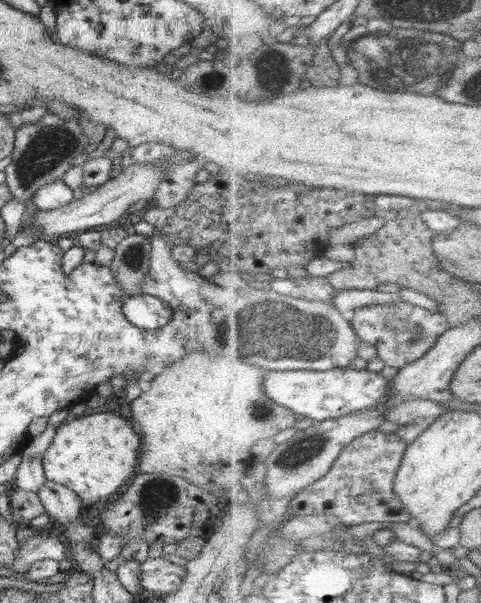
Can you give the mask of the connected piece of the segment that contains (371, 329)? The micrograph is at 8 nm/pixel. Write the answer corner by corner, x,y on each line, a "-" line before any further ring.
406,302
393,303
393,305
369,305
357,309
350,318
363,343
375,345
378,356
382,357
390,367
399,371
411,365
410,363
424,358
437,345
439,338
452,328
445,314
434,313
425,307
417,307
413,303

